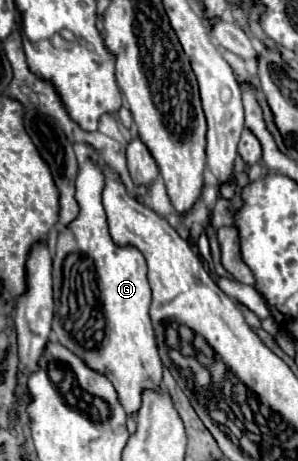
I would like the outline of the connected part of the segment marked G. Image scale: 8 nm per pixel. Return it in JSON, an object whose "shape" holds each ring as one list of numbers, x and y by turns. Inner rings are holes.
{"shape":[[87,159,79,167,77,175,77,201,81,207,79,217,65,227,65,233,59,233,55,259,53,259,53,297,55,297,55,313,53,313,53,333,55,339,75,353,89,369,105,375,117,395,119,403,127,415,135,417,141,409,143,389,157,391,163,385,163,365,157,353,155,335,149,319,151,305,151,289,147,283,147,263,145,257,135,247,117,247,111,241,105,211,101,205,101,189,105,185,103,173,97,163]]}

